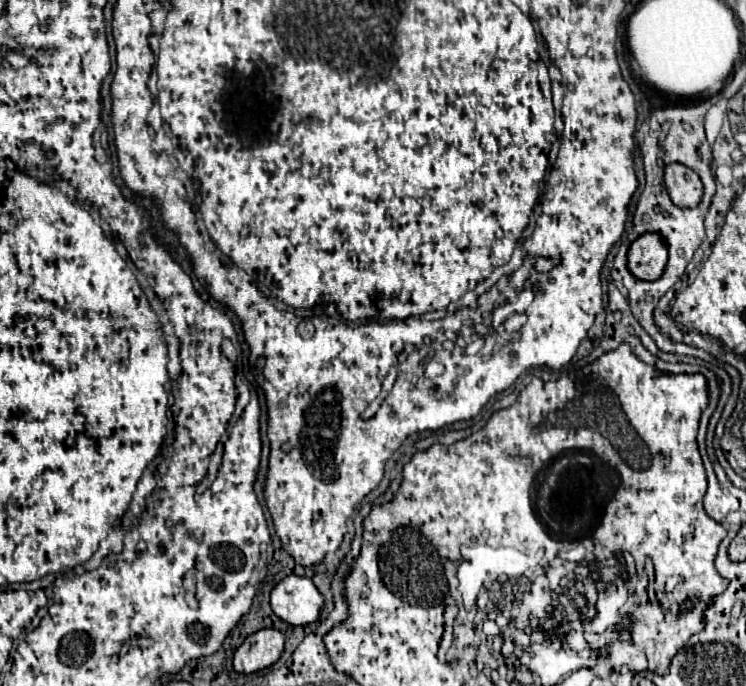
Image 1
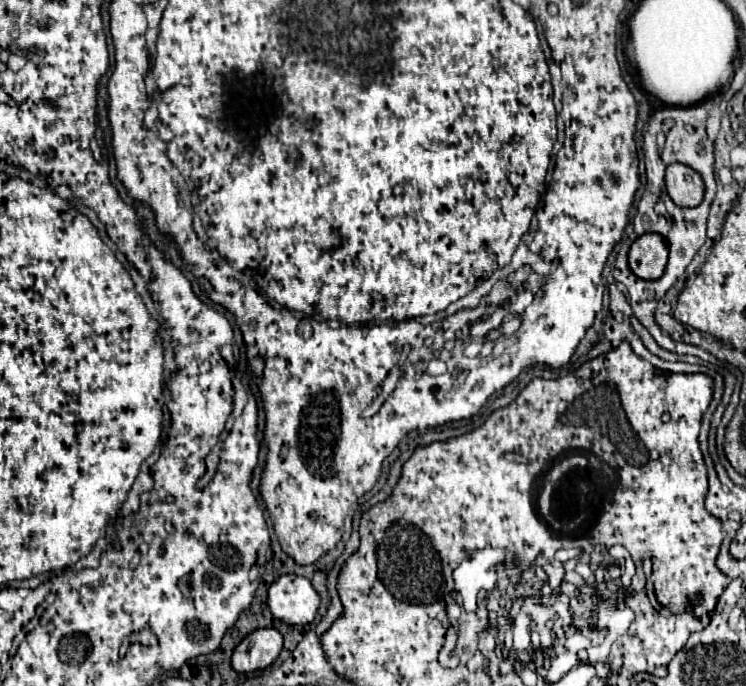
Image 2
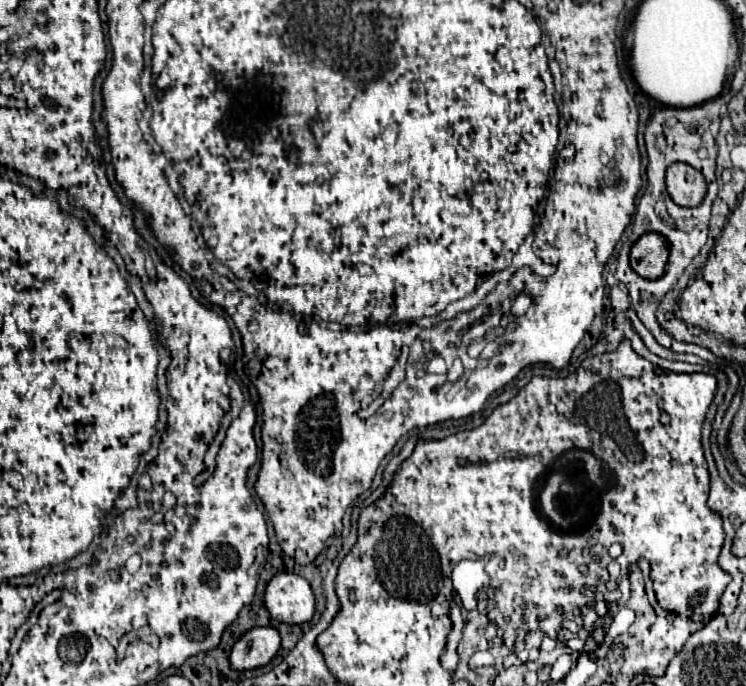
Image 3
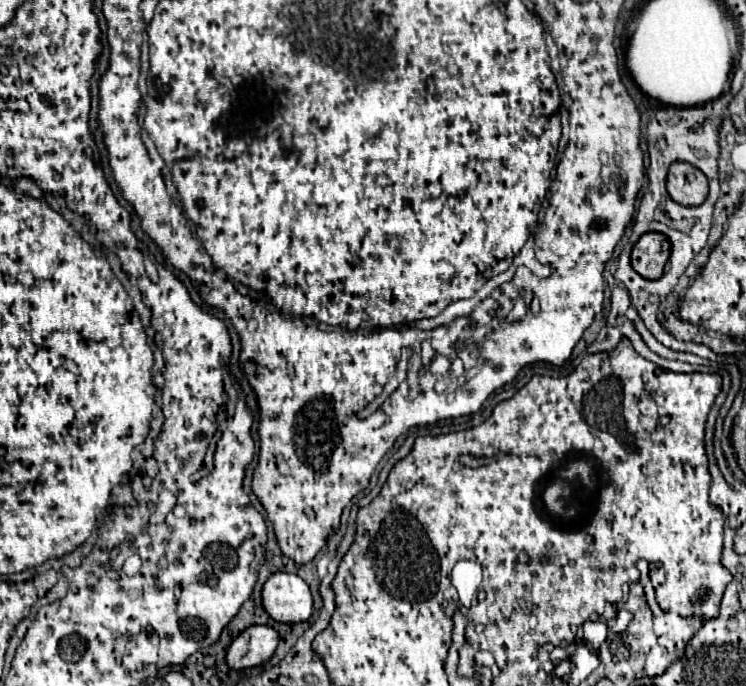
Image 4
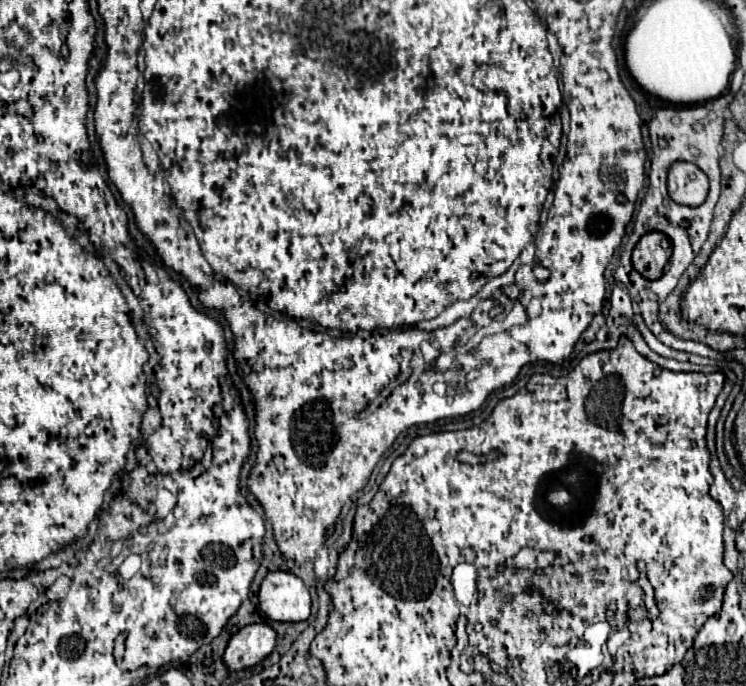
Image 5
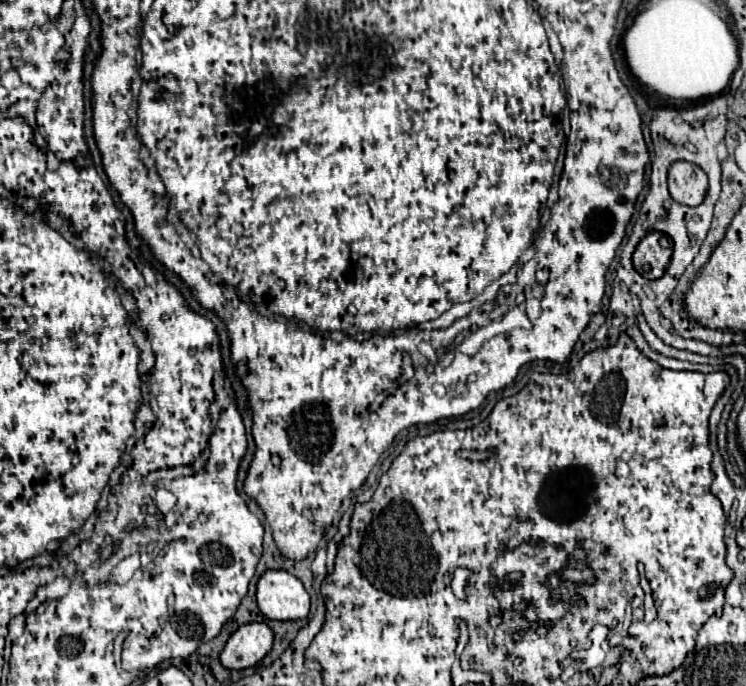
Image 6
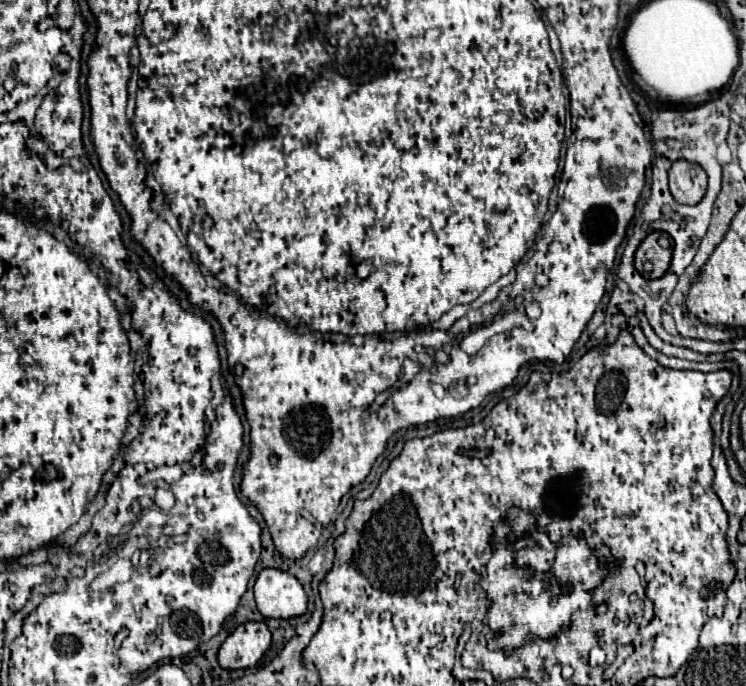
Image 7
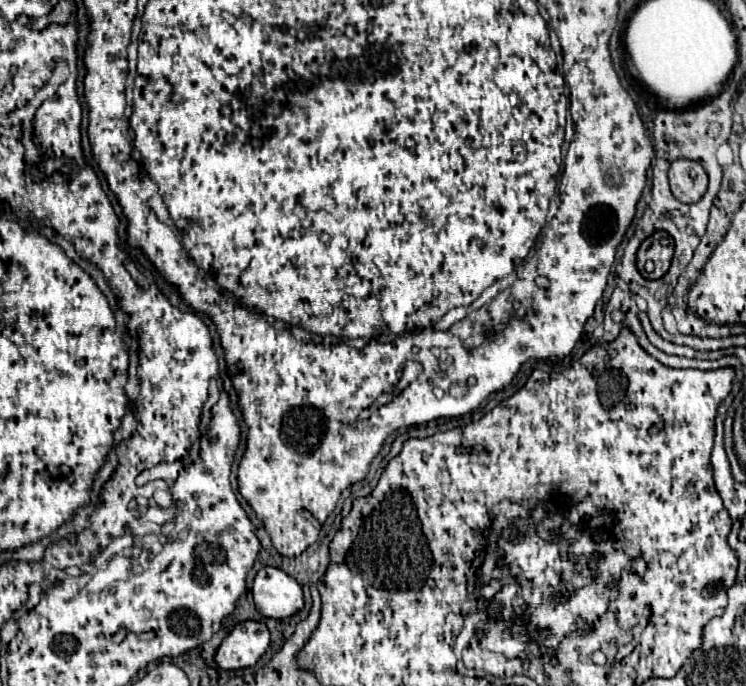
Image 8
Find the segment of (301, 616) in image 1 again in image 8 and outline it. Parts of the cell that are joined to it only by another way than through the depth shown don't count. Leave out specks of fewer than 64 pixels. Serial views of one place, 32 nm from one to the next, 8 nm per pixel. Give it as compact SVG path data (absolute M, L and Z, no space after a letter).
M274 566L258 570L252 584L256 610L266 618L288 618L304 608L300 584Z

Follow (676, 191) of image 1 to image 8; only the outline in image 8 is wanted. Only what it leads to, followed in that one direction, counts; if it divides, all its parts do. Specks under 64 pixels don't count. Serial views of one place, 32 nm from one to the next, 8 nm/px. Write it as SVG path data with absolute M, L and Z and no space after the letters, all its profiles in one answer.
M678 158L672 162L670 188L680 202L684 204L698 202L706 192L706 186L708 186L708 176L698 162L686 158Z

